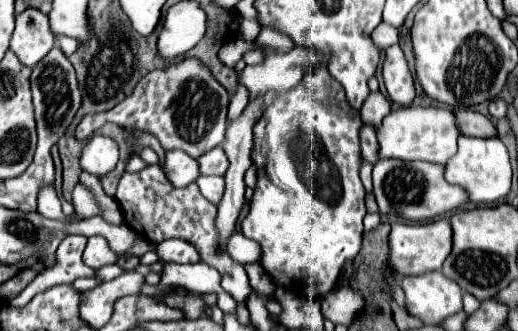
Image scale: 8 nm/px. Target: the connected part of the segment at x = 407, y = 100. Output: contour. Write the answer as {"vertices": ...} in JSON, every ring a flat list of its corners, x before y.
{"vertices":[[399,44,385,50,385,62,383,62,383,80,385,88,389,92,389,98,399,106,409,106,415,98,415,86,413,76,407,68,403,50]]}

